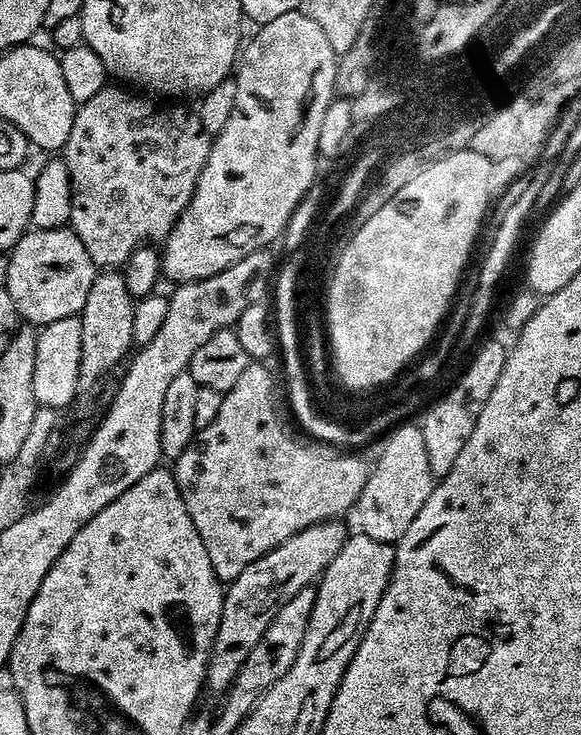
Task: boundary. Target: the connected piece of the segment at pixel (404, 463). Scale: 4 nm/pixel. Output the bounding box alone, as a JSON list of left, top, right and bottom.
[354,422,434,545]

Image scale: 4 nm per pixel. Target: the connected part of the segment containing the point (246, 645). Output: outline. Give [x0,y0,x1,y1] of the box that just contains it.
[207,518,350,693]

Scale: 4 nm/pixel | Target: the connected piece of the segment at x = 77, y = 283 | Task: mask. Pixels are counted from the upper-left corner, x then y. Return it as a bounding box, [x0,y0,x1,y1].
[6,227,98,326]

